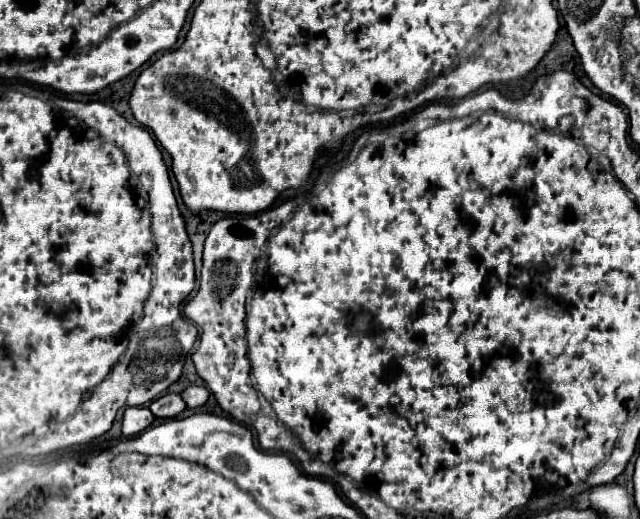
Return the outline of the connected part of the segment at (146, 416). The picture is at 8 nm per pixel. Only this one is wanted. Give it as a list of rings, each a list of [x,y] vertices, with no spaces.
[[[140,406],[140,408],[126,408],[124,412],[124,436],[134,436],[146,428],[150,428],[154,422],[154,416],[150,412],[150,408]]]

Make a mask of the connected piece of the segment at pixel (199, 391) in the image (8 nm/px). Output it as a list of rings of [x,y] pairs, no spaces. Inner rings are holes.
[[[188,386],[188,388],[182,392],[182,398],[184,398],[186,406],[192,408],[192,410],[204,406],[204,402],[208,400],[208,396],[210,396],[210,392],[208,392],[204,386]]]

